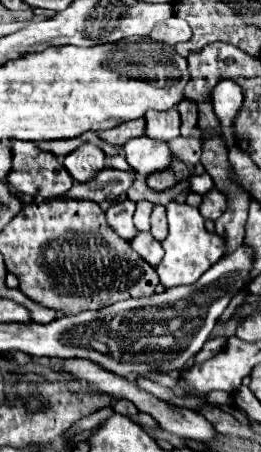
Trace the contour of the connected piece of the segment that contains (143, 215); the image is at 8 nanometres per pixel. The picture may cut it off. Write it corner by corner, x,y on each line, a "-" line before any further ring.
139,202
137,204
137,210
135,210
135,226
137,226
137,230
141,230
141,232
149,230
151,210
153,210
153,206
149,202

